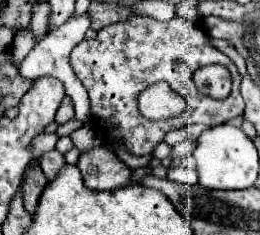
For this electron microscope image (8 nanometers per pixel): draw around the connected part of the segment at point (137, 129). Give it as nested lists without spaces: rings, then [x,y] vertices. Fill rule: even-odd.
[[[136,16],[128,22],[106,26],[98,32],[94,40],[84,40],[72,50],[70,66],[88,90],[92,116],[104,122],[114,148],[124,144],[136,156],[150,154],[170,130],[192,124],[216,126],[244,112],[244,100],[240,96],[242,78],[234,62],[210,44],[210,38],[202,26],[190,24],[188,20],[178,16],[170,22]],[[206,64],[222,64],[230,70],[232,92],[228,98],[214,100],[198,92],[194,84],[194,72]],[[158,80],[166,80],[172,90],[186,100],[186,110],[174,118],[154,122],[138,112],[138,96],[142,90],[146,90]]]

